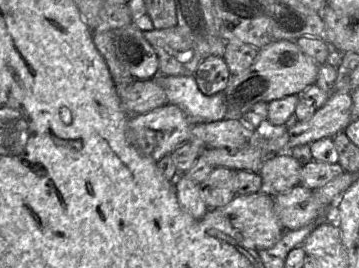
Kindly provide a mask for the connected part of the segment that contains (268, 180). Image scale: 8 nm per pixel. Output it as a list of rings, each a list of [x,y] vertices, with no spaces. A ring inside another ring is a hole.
[[[290,154],[270,156],[259,171],[263,191],[271,195],[290,191],[300,185],[302,168],[303,166]]]

